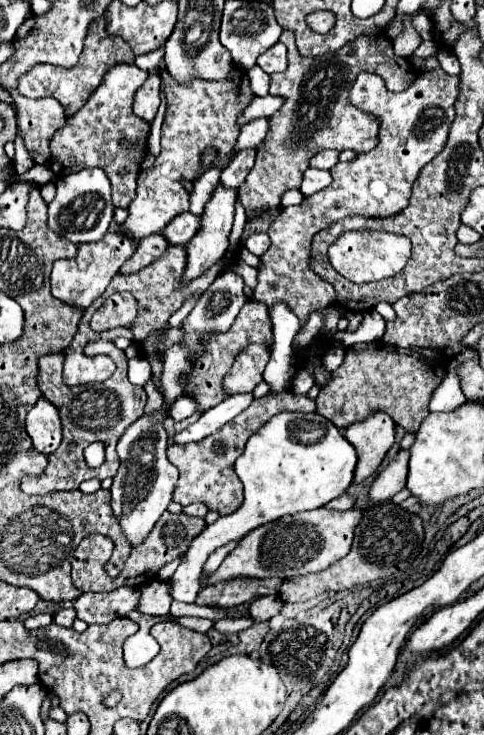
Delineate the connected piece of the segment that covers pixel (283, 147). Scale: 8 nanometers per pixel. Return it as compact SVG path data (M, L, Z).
M283 30L279 42L287 46L289 52L289 66L281 74L271 76L271 96L283 98L283 106L269 116L269 130L265 140L257 146L257 160L245 182L237 188L239 202L245 208L247 222L253 220L263 210L273 210L281 206L281 196L287 190L297 190L301 184L303 172L309 168L309 160L325 150L355 150L355 152L369 152L377 146L377 134L379 134L379 120L375 116L365 114L363 110L355 108L349 102L349 86L351 80L357 78L359 72L375 72L385 80L387 90L401 92L413 84L417 78L415 68L407 62L407 58L399 58L393 54L391 40L385 36L385 32L377 32L371 36L359 36L353 42L347 42L343 48L369 48L377 52L369 52L369 56L363 58L363 62L355 56L355 60L341 62L343 56L337 56L337 60L329 60L325 66L323 62L315 64L315 58L305 58L299 54L295 46L293 32Z

